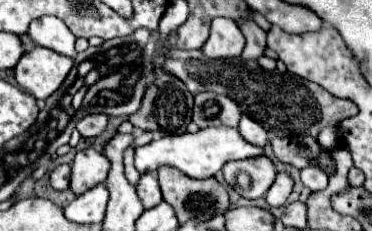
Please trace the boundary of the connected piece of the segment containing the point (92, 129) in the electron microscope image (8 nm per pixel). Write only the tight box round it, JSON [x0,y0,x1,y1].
[77,114,107,138]

